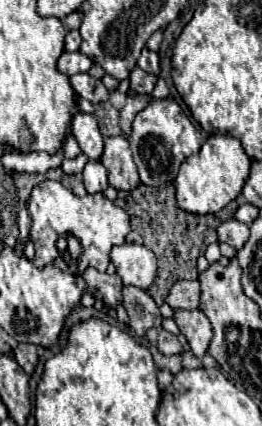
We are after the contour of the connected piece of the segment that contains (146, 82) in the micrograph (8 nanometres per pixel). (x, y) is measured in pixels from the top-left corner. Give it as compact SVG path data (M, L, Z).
M138 66L132 70L132 74L130 74L130 92L136 92L136 94L152 94L154 84L156 84L156 76L144 72Z

